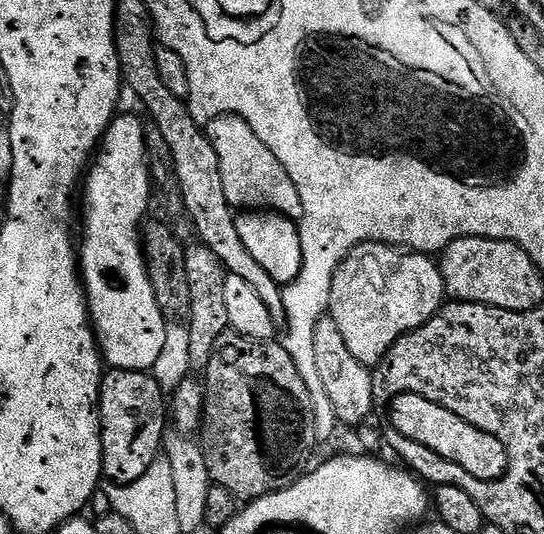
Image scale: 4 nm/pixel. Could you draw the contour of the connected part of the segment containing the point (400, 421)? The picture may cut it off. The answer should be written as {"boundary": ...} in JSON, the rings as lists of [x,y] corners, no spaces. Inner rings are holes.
{"boundary":[[[403,394],[390,403],[392,410],[391,429],[402,432],[410,440],[430,448],[438,456],[458,464],[458,468],[466,468],[470,476],[474,476],[479,482],[496,482],[503,478],[508,470],[508,453],[502,444],[490,432],[482,432],[474,424],[462,420],[462,416],[454,416],[450,408],[442,408],[442,404],[434,404],[426,400],[426,396],[417,394]]]}

